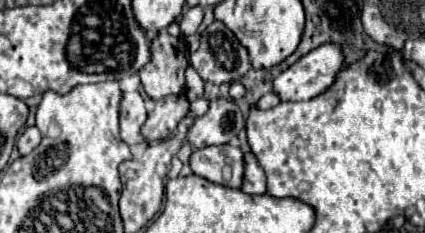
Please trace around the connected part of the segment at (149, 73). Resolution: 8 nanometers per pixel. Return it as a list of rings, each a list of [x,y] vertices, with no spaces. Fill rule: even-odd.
[[[161,31],[151,41],[151,61],[139,71],[145,93],[151,99],[167,95],[179,95],[185,89],[185,59],[177,53],[187,53],[181,39],[173,39],[167,31]]]

